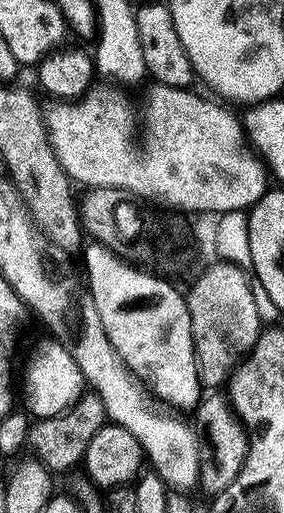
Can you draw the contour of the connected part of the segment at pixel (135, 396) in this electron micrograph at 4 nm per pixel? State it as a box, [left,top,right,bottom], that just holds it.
[78,304,203,492]

